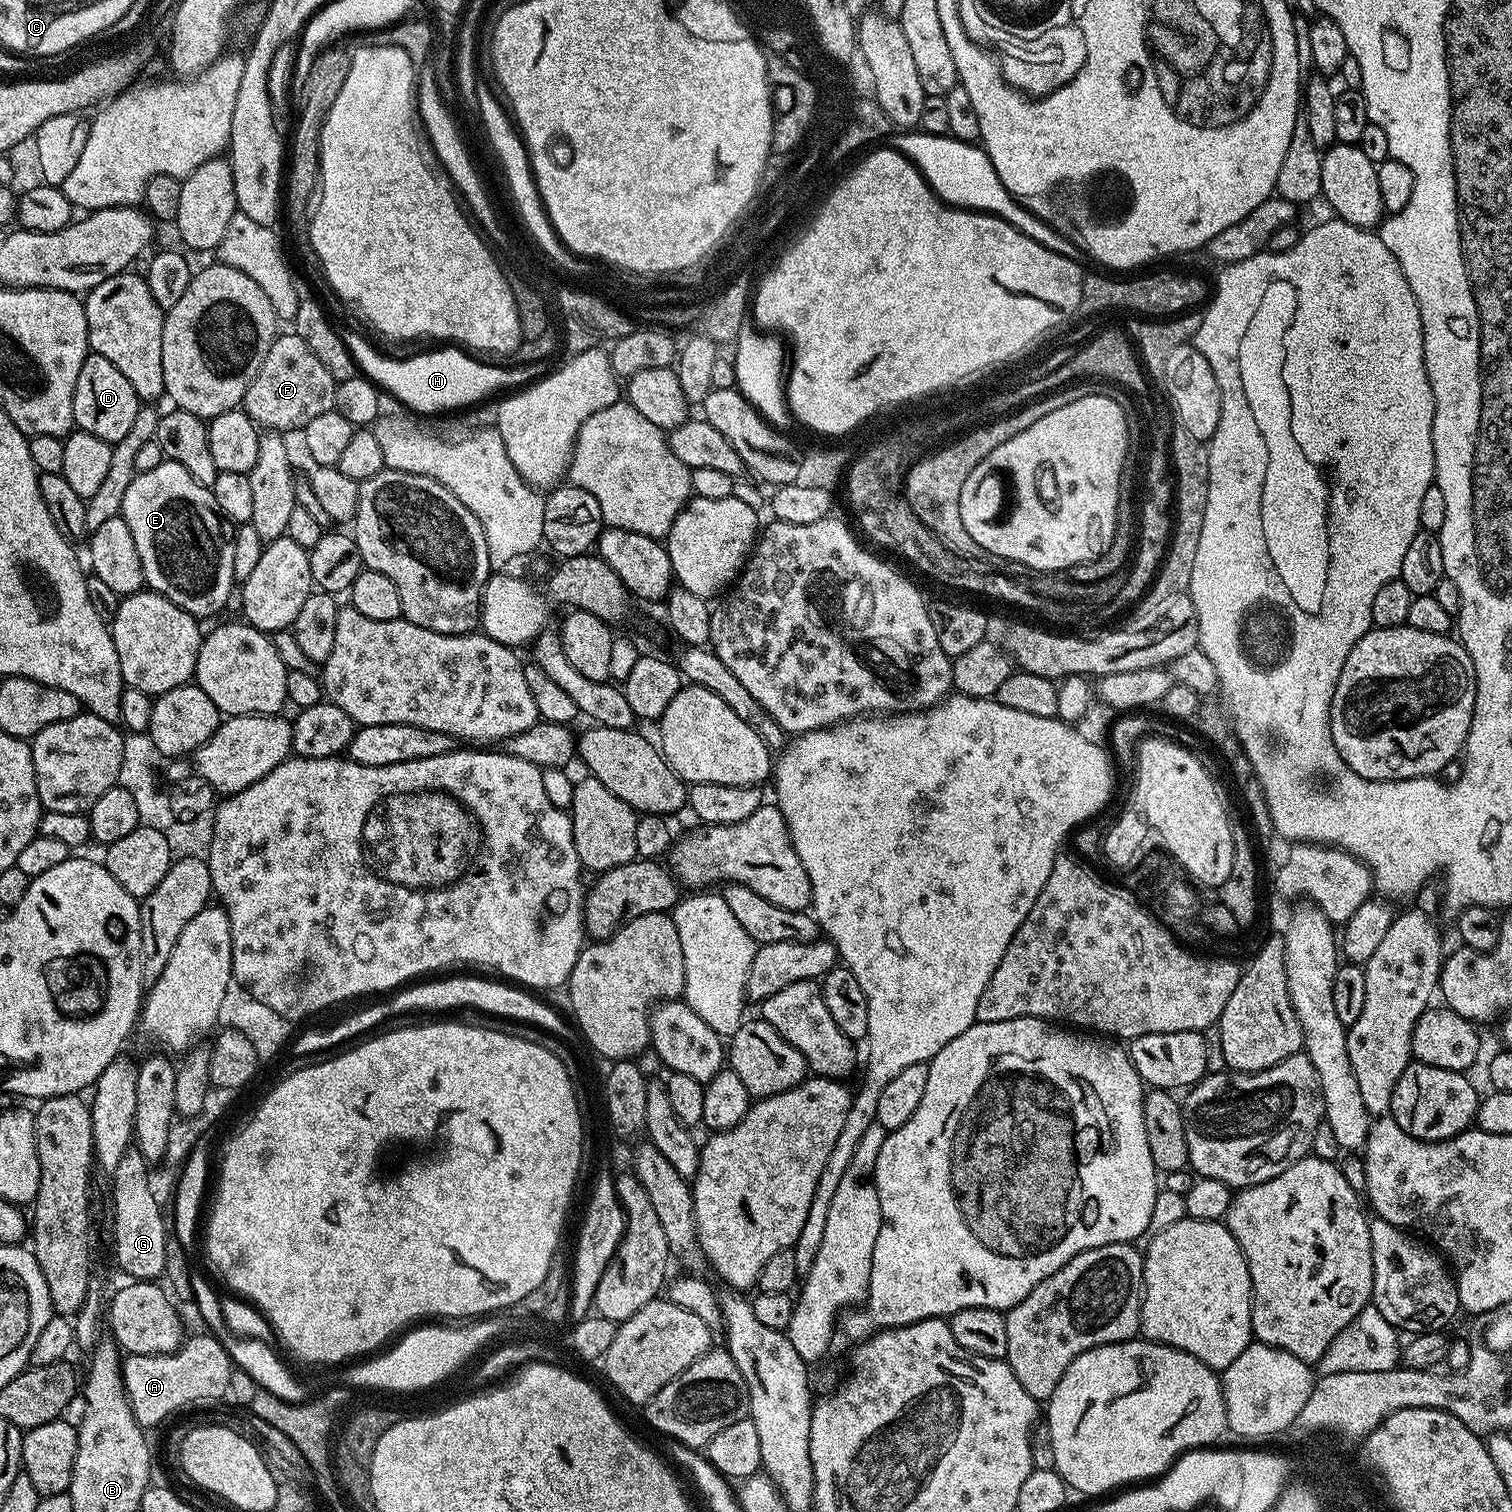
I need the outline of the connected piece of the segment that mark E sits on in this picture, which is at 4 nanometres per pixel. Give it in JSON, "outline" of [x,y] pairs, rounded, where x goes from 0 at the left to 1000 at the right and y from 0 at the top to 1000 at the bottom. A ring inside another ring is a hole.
{"outline":[[[108,304],[106,307],[102,308],[102,311],[91,312],[83,324],[83,329],[81,329],[79,341],[82,342],[83,348],[86,348],[91,369],[94,369],[95,385],[100,391],[112,396],[115,401],[130,409],[147,404],[148,399],[153,394],[154,396],[157,386],[155,382],[156,349],[153,344],[149,344],[146,341],[140,323],[128,319],[128,316],[126,316],[126,313],[118,308],[118,306]]]}

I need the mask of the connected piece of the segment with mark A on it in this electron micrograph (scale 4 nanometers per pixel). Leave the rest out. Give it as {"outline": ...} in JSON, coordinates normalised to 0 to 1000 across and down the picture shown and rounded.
{"outline":[[[140,882],[125,883],[122,888],[116,894],[110,896],[87,896],[83,896],[81,899],[82,906],[82,919],[86,927],[86,933],[93,944],[100,946],[103,942],[108,940],[110,937],[124,931],[126,929],[132,929],[134,926],[145,927],[149,922],[149,917],[152,917],[152,909],[154,906],[153,897],[147,888]]]}

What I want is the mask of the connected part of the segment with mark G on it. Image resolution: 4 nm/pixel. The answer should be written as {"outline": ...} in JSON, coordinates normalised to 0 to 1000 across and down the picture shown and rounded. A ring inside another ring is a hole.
{"outline":[[[85,761],[81,763],[81,766],[78,768],[78,774],[75,774],[75,776],[73,778],[74,783],[74,820],[77,822],[77,836],[81,841],[90,848],[101,848],[104,845],[108,845],[108,838],[110,837],[110,821],[112,818],[112,813],[108,810],[108,803],[106,802],[106,794],[103,794],[103,788],[101,786],[101,780],[98,778],[99,768],[94,766],[94,763],[89,761]]]}

